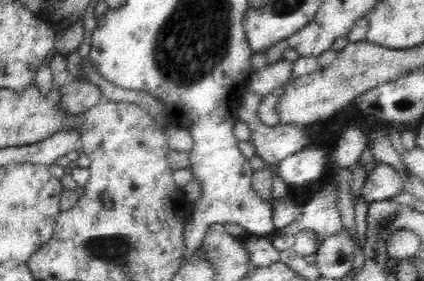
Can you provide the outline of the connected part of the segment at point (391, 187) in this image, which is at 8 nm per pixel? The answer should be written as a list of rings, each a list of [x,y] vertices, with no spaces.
[[[377,163],[368,174],[358,199],[363,196],[368,203],[378,202],[400,193],[403,188],[404,178],[401,172],[390,165]]]

